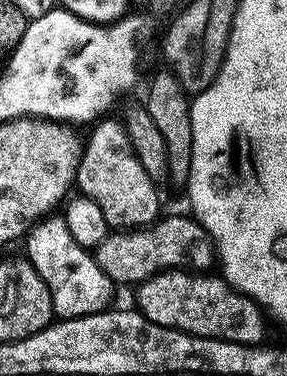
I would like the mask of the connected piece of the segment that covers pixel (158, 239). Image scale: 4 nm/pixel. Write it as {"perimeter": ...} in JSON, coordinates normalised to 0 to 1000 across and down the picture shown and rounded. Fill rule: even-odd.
{"perimeter":[[[672,574],[578,577],[537,590],[533,598],[498,598],[488,609],[446,609],[436,614],[387,614],[369,622],[341,660],[324,665],[328,686],[341,691],[341,707],[415,761],[477,761],[484,753],[516,745],[530,731],[561,726],[571,715],[641,715],[652,721],[718,721],[728,705],[753,694],[746,649],[739,636],[711,614],[711,604]]]}

